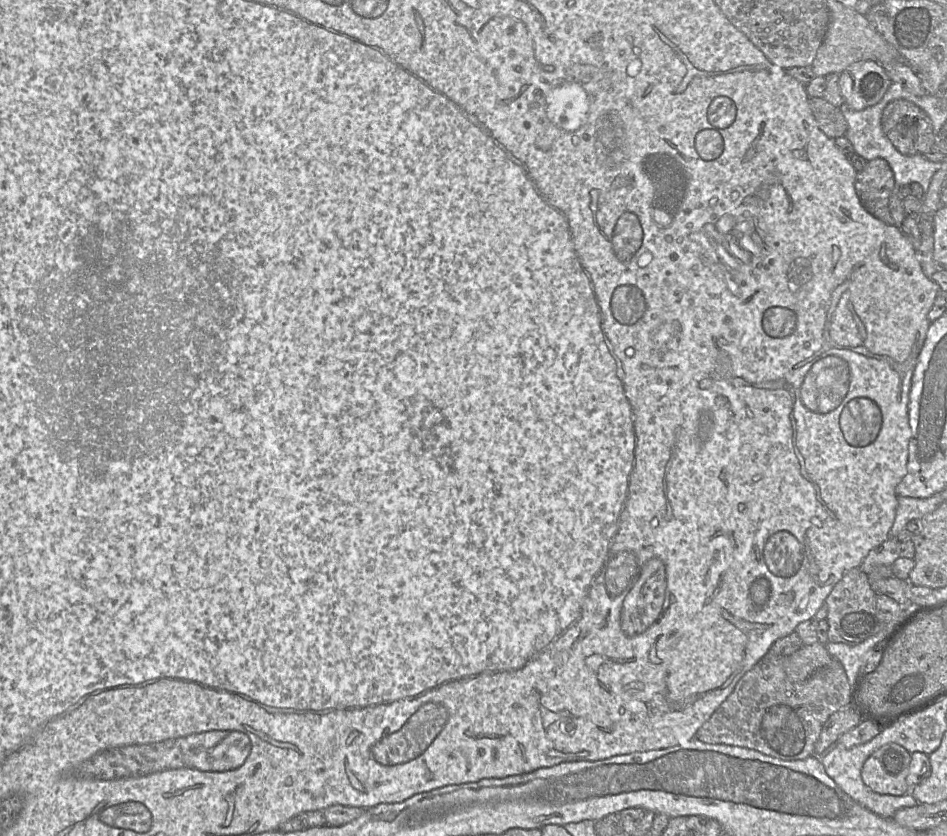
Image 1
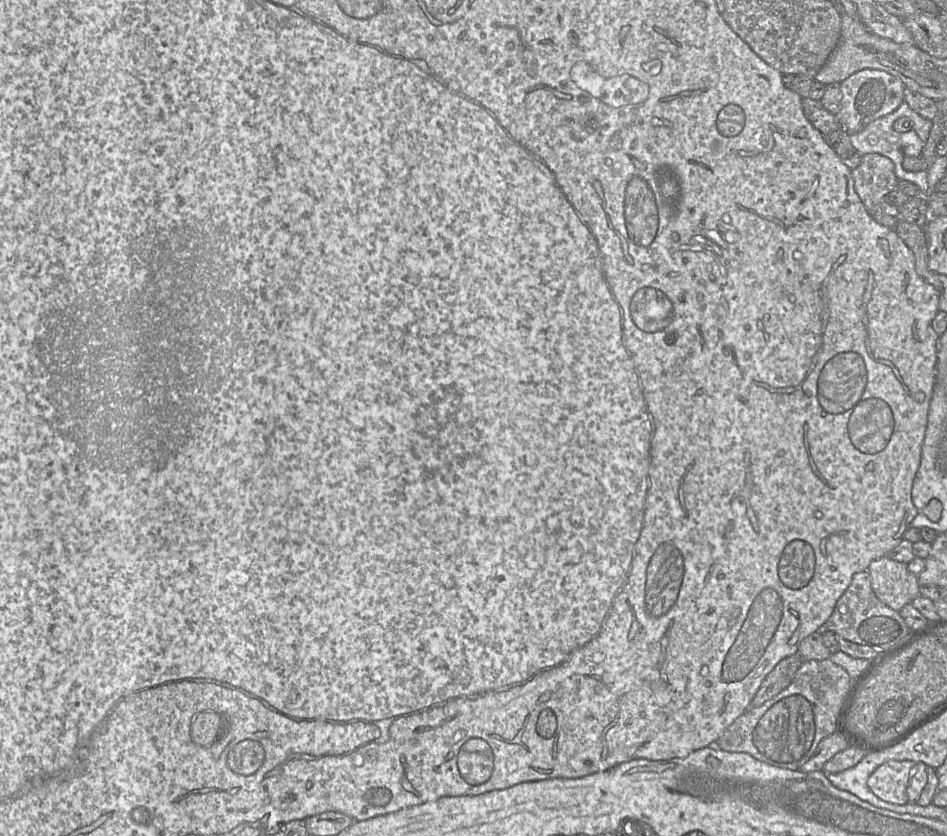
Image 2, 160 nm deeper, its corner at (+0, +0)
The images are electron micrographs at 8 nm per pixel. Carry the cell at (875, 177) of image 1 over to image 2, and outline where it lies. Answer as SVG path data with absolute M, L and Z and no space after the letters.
M869 153L852 170L855 191L869 215L880 225L894 228L901 219L899 208L887 202L887 195L897 188L894 163L887 157Z

